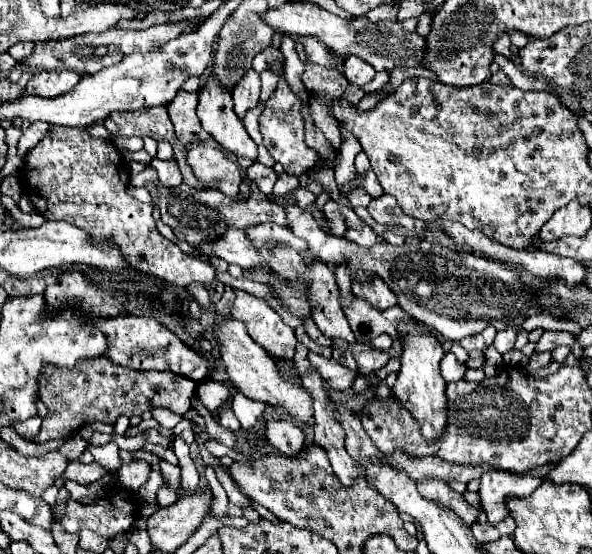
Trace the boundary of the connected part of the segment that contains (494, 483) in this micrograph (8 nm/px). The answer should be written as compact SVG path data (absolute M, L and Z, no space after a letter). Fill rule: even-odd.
M485 471L481 475L481 505L487 511L487 521L497 525L505 517L509 517L507 511L507 499L511 495L515 497L527 497L535 487L541 485L543 479L531 477L531 475L515 475L509 471Z

